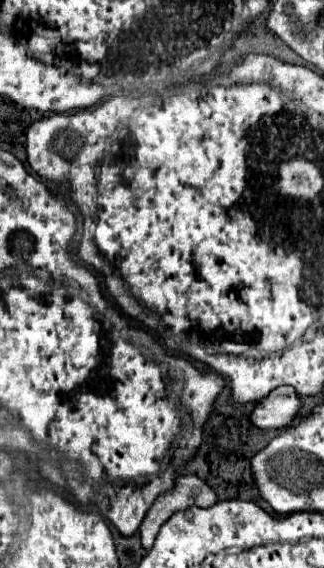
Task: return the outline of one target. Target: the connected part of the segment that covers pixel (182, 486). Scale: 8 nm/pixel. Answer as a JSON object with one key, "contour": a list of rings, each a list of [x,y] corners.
{"contour":[[[181,474],[175,478],[175,486],[167,492],[163,492],[153,506],[149,508],[139,532],[141,532],[141,542],[145,550],[151,550],[159,528],[175,514],[177,510],[185,510],[189,506],[213,506],[217,502],[215,492],[197,476]]]}

